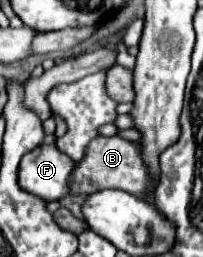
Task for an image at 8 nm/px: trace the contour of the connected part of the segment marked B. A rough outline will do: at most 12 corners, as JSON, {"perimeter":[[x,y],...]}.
{"perimeter":[[99,136],[75,166],[75,190],[105,188],[145,198],[155,178],[143,148]]}

